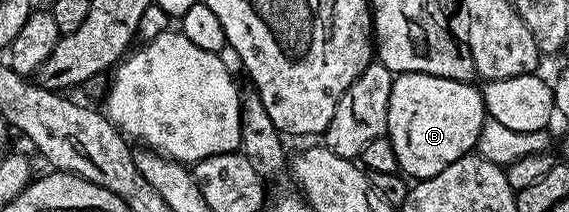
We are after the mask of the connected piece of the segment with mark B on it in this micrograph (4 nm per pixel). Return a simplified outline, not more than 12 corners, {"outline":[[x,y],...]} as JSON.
{"outline":[[402,72],[389,142],[425,180],[476,148],[475,83]]}

